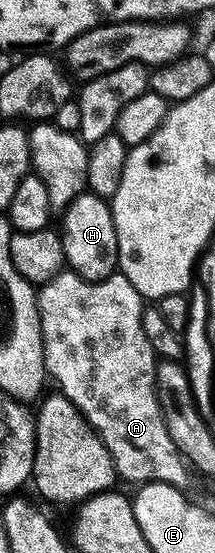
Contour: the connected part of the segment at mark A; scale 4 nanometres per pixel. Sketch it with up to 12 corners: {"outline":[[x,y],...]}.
{"outline":[[120,271],[36,295],[48,376],[122,482],[185,487],[143,299]]}

